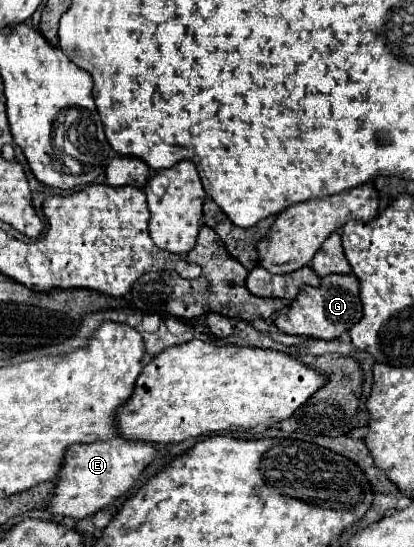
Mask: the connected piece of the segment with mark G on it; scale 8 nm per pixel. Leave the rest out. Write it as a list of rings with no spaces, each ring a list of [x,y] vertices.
[[[332,274],[322,278],[318,288],[304,286],[298,298],[290,304],[286,316],[278,316],[274,320],[276,328],[284,334],[298,334],[320,340],[336,340],[340,334],[348,332],[362,318],[362,304],[358,296],[360,282],[354,274]]]

